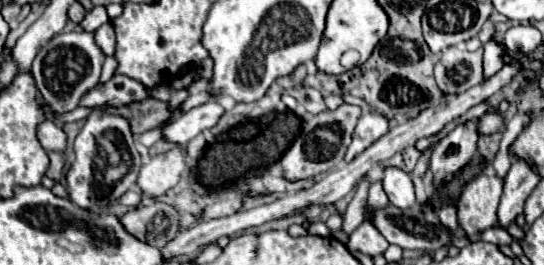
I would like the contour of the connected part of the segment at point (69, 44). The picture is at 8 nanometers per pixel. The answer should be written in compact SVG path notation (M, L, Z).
M86 30L62 32L40 48L32 64L32 76L36 80L36 88L42 92L52 112L62 114L78 108L80 96L98 84L102 64L104 64L104 52L94 42L94 32Z

